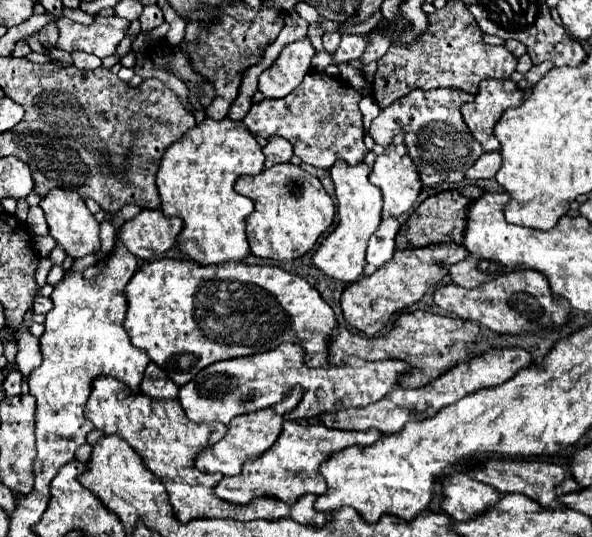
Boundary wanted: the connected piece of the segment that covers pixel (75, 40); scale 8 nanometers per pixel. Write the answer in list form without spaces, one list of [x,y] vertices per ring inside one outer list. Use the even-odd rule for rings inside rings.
[[[96,16],[96,22],[92,26],[76,24],[70,18],[58,18],[56,24],[60,30],[60,38],[56,46],[60,50],[66,50],[66,52],[82,50],[98,58],[112,56],[128,30],[128,22],[116,16],[110,16],[110,18]]]

